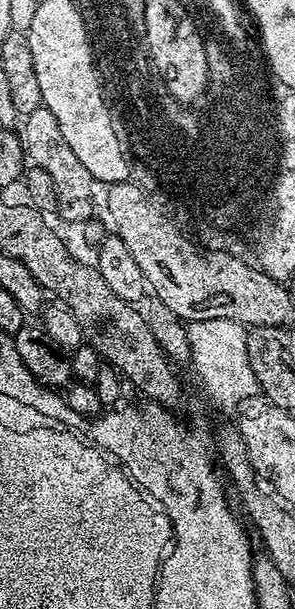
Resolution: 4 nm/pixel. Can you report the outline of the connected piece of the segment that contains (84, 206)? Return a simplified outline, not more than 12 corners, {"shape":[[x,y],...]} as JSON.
{"shape":[[42,106],[23,117],[25,157],[56,184],[55,211],[90,219],[94,181]]}

